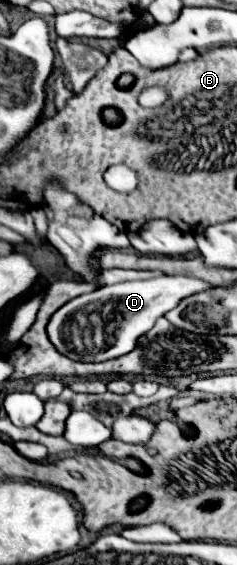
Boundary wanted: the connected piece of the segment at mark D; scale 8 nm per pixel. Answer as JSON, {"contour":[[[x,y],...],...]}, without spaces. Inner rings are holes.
{"contour":[[[159,276],[139,282],[121,282],[101,286],[91,294],[77,296],[59,308],[47,326],[49,340],[55,348],[77,362],[105,362],[131,352],[145,332],[155,326],[155,320],[165,316],[179,300],[215,288],[213,284],[191,276]]]}

